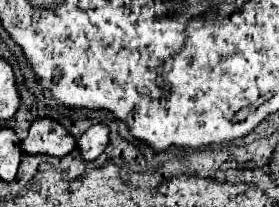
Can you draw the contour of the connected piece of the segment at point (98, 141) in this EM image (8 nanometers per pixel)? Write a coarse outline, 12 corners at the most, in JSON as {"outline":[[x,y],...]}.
{"outline":[[94,124],[78,138],[84,160],[96,160],[110,142],[110,128]]}

